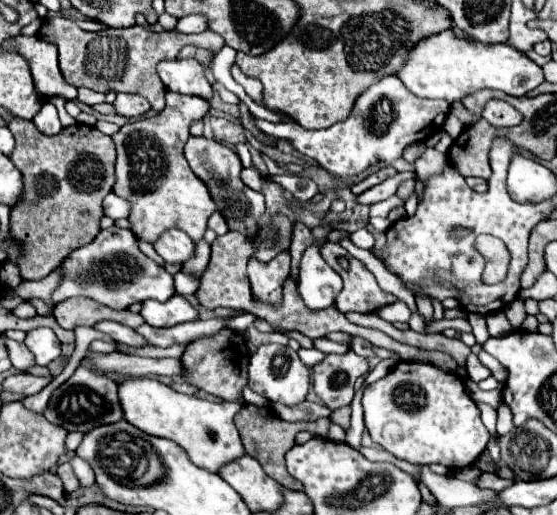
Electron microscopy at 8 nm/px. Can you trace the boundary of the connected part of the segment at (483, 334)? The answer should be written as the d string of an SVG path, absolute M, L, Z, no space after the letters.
M469 313L469 315L467 315L467 319L469 319L471 327L473 327L473 335L475 335L477 343L483 347L483 343L489 339L489 331L487 331L487 323L485 323L485 317Z

